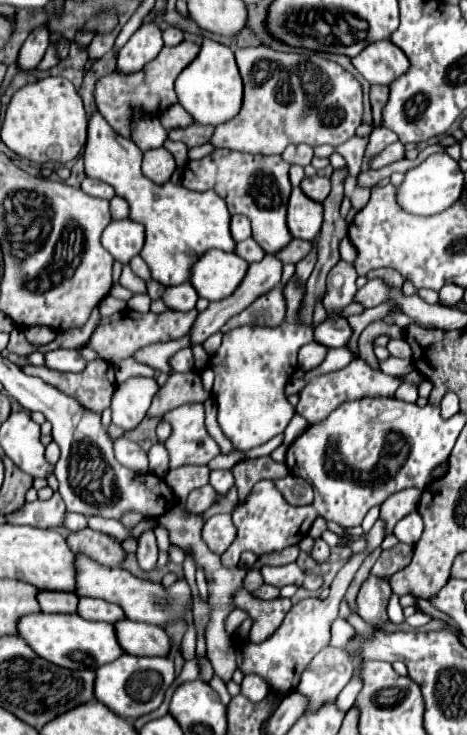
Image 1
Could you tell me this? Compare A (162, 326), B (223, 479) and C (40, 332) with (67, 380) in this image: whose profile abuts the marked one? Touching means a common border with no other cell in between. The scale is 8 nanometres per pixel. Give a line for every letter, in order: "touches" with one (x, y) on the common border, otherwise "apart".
A: touches (107, 360)
B: apart
C: apart

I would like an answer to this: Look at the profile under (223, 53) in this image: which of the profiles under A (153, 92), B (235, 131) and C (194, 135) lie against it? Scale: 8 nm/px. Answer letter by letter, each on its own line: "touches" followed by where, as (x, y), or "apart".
A: touches (180, 73)
B: touches (242, 94)
C: touches (205, 124)

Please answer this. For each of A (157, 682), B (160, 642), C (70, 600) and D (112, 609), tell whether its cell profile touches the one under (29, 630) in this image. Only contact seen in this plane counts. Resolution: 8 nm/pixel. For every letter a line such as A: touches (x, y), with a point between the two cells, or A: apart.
A: touches (109, 661)
B: touches (118, 639)
C: touches (58, 612)
D: touches (94, 620)

